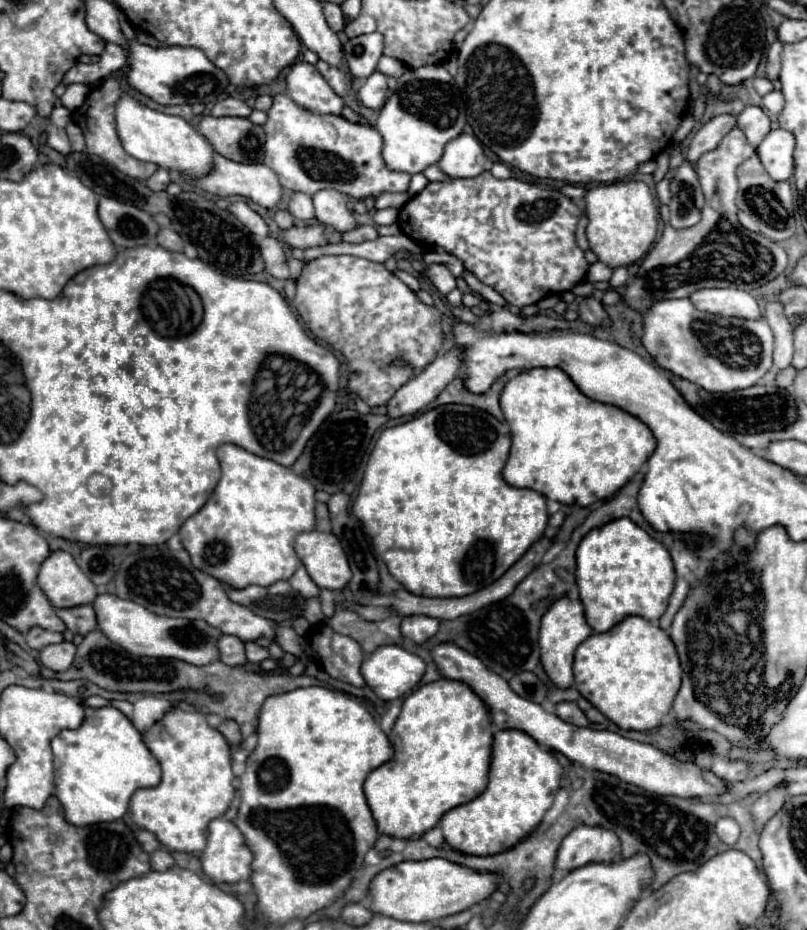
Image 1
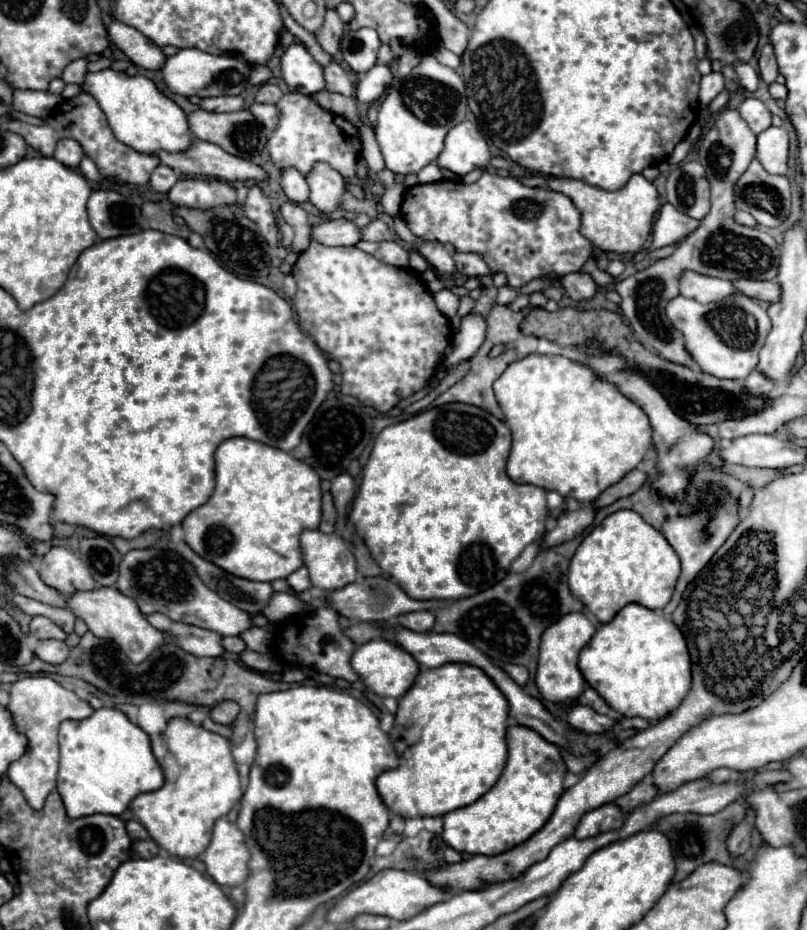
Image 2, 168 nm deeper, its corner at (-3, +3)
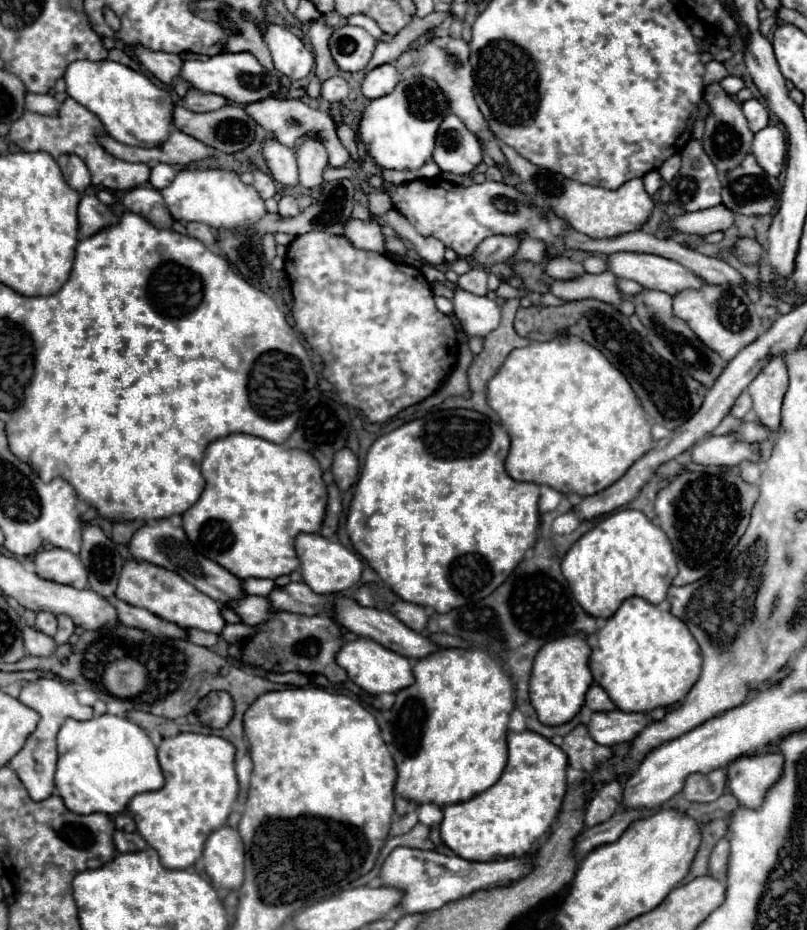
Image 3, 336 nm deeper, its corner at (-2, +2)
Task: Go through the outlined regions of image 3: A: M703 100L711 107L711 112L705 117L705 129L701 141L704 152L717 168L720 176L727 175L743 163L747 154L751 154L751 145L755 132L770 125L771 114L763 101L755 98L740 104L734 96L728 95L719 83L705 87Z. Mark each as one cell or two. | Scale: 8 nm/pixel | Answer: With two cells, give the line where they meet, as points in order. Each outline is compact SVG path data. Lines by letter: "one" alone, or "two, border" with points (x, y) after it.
A: two, border (741, 104), (741, 112), (753, 133)

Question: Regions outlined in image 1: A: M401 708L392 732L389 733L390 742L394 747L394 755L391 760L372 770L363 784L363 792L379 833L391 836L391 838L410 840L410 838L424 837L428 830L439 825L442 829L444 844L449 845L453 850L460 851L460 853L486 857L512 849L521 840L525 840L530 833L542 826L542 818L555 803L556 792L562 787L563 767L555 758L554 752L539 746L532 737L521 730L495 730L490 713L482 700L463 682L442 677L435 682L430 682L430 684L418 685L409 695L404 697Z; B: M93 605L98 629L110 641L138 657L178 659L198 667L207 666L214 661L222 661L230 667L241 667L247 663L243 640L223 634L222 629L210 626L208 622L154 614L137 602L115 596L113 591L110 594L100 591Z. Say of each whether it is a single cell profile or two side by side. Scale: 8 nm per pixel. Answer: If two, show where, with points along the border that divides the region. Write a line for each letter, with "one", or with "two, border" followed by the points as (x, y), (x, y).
A: two, border (494, 729), (485, 788), (469, 801), (452, 807), (441, 817), (439, 824)
B: two, border (225, 635), (215, 644), (218, 649), (219, 660)

